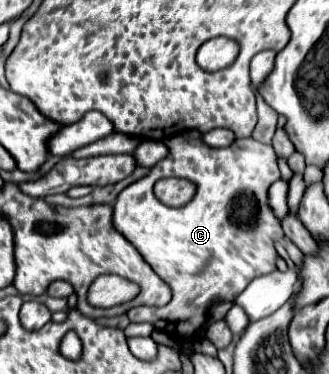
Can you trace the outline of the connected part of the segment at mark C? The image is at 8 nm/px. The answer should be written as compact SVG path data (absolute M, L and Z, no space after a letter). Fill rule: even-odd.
M189 131L185 135L175 135L167 139L169 155L159 161L149 175L143 179L131 183L125 187L117 203L113 207L113 225L141 251L145 261L153 267L153 271L171 287L173 299L165 307L135 307L129 311L129 319L135 323L153 323L155 329L171 333L177 337L195 337L207 323L207 311L215 301L221 303L233 303L235 297L255 279L261 275L267 275L277 269L277 249L275 241L283 239L281 221L275 217L273 209L269 207L269 187L275 183L281 173L277 167L277 157L271 145L259 143L253 137L249 137L249 145L229 145L221 149L213 149L205 143L201 143L197 131ZM163 177L185 177L197 185L197 193L193 201L189 201L185 207L173 209L157 201L153 193L153 185Z

